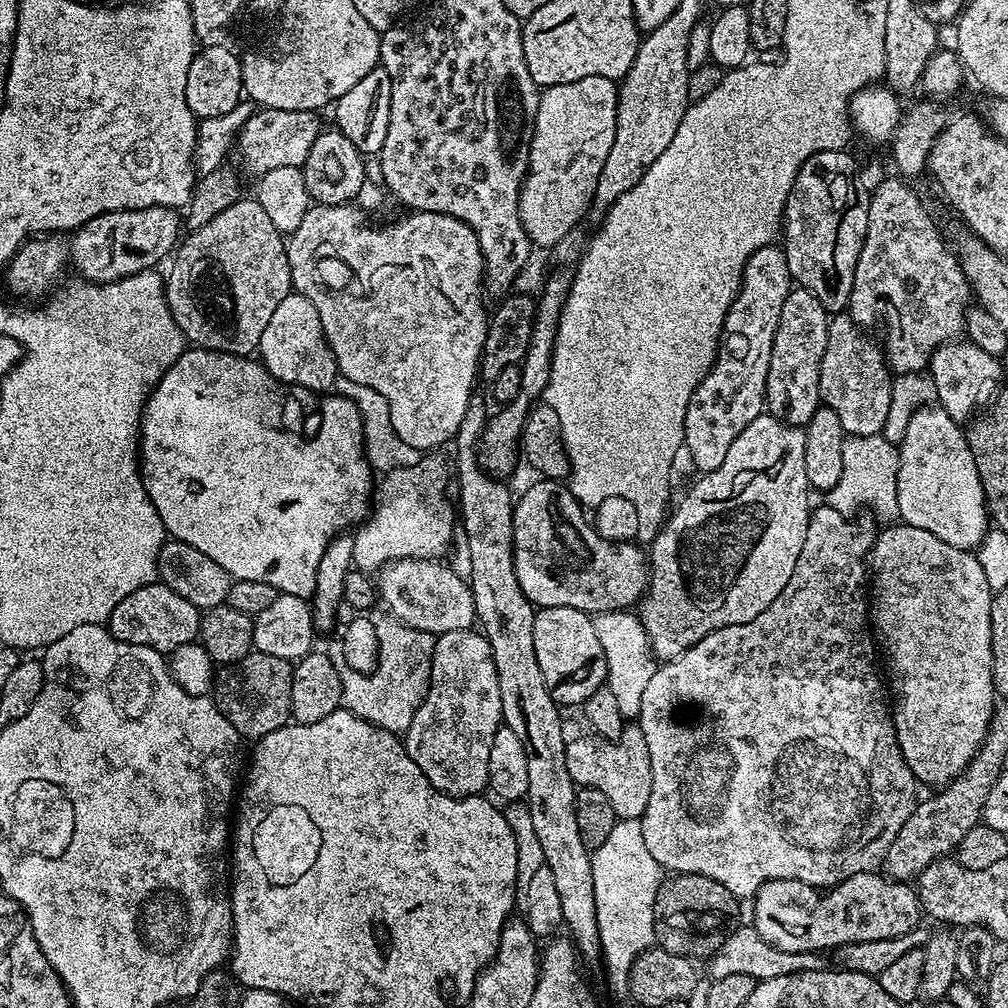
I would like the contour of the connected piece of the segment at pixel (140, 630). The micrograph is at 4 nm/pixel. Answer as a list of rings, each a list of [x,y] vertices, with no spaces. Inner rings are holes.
[[[157,582],[144,584],[134,594],[126,594],[106,621],[106,627],[114,638],[138,646],[150,646],[155,652],[171,654],[183,643],[195,641],[200,634],[201,609],[196,608],[170,586]]]

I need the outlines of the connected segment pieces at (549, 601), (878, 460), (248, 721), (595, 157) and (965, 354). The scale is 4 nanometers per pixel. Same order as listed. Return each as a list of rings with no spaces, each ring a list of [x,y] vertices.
[[[537,479],[537,484],[532,484],[525,490],[521,496],[515,501],[512,510],[512,553],[514,554],[514,574],[518,578],[518,586],[522,590],[522,594],[537,609],[549,608],[550,606],[570,606],[574,610],[582,610],[589,614],[607,614],[610,612],[618,612],[621,610],[632,610],[639,605],[643,595],[648,590],[648,558],[645,549],[639,543],[612,543],[604,540],[603,537],[596,532],[596,529],[590,523],[589,517],[584,517],[586,512],[585,505],[577,500],[573,494],[571,487],[567,483],[558,480]]]
[[[882,434],[879,436],[848,436],[842,442],[842,478],[838,486],[826,493],[827,507],[845,514],[856,514],[859,508],[869,508],[880,522],[892,522],[899,517],[898,462],[900,449]]]
[[[253,650],[246,658],[223,665],[215,673],[216,705],[222,710],[222,714],[226,714],[230,726],[234,726],[241,738],[248,739],[249,736],[249,741],[255,742],[289,723],[292,714],[290,682],[293,667],[291,660],[274,658],[274,654],[262,654]]]
[[[601,76],[578,78],[578,82],[541,91],[536,116],[530,121],[528,174],[518,202],[522,226],[537,249],[562,243],[591,209],[602,166],[614,146],[617,91],[617,81]]]
[[[960,343],[938,345],[928,359],[926,372],[934,382],[935,399],[939,407],[944,408],[952,420],[964,422],[979,409],[987,407],[997,395],[995,392],[1000,380],[1001,361],[972,343]]]

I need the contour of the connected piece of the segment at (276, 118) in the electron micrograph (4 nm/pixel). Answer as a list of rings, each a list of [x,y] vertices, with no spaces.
[[[261,107],[242,126],[238,135],[240,160],[244,163],[245,173],[259,174],[266,170],[274,170],[278,166],[294,166],[303,168],[306,154],[310,154],[310,146],[314,146],[314,138],[322,131],[319,115],[315,111],[280,110]]]

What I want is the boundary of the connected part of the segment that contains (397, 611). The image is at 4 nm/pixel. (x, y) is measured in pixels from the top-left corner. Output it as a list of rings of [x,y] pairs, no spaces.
[[[406,557],[405,560],[390,561],[379,569],[374,583],[379,599],[388,607],[385,609],[414,630],[438,637],[469,631],[477,623],[469,581],[439,559]]]

